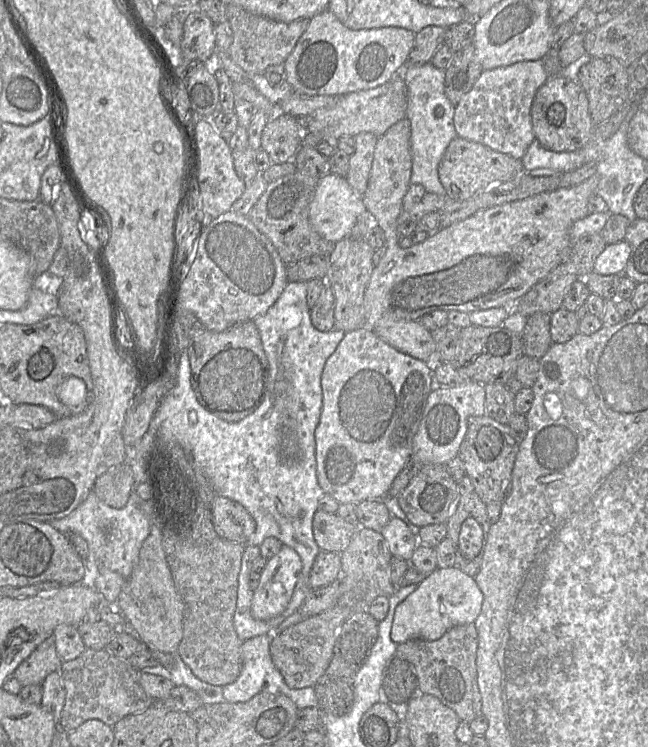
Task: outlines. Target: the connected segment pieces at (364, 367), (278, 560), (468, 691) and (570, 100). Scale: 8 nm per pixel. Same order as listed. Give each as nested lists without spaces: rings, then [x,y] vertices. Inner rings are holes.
[[[361,328],[344,335],[334,353],[327,359],[321,376],[323,399],[320,421],[315,430],[315,455],[318,482],[325,493],[332,496],[340,504],[359,504],[365,500],[383,500],[388,495],[395,478],[411,460],[413,438],[418,431],[429,394],[436,386],[433,371],[432,365],[398,351],[379,338],[371,328]]]
[[[287,545],[268,559],[253,594],[253,617],[269,620],[281,614],[291,600],[301,570],[300,556]]]
[[[474,623],[456,626],[448,630],[438,640],[413,639],[398,644],[396,656],[410,662],[417,673],[419,693],[437,697],[443,704],[451,708],[462,722],[470,723],[482,714],[482,698],[477,681],[477,649],[478,632]]]
[[[564,76],[549,78],[537,91],[531,109],[535,138],[546,149],[554,152],[573,152],[584,147],[597,125],[589,111],[587,95],[576,80]]]

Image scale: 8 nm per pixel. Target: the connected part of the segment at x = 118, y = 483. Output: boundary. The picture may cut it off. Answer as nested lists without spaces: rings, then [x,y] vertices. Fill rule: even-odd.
[[[129,463],[111,467],[94,483],[93,492],[105,504],[122,508],[128,501],[133,485],[133,470]]]

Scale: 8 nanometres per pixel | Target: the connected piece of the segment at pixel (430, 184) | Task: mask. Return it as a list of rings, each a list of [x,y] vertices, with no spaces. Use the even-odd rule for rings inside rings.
[[[430,62],[423,65],[407,64],[402,68],[398,77],[403,78],[408,88],[406,118],[410,121],[411,125],[411,183],[422,185],[428,193],[446,197],[446,190],[439,178],[438,167],[447,147],[456,137],[458,137],[458,134],[454,125],[456,106],[450,102],[445,94],[445,70],[436,68]]]

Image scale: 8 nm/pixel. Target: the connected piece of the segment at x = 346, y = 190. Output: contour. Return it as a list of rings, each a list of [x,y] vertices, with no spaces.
[[[328,172],[319,179],[309,207],[311,225],[319,235],[337,243],[350,237],[354,226],[363,215],[370,215],[364,205],[363,197],[353,190],[346,178]]]

